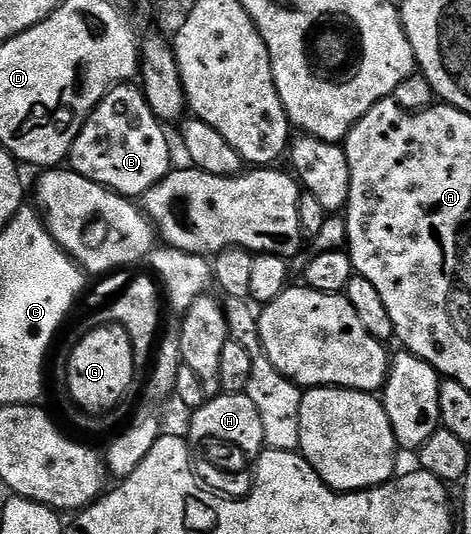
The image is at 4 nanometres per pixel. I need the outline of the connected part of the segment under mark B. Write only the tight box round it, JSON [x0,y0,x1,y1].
[68,83,174,198]

